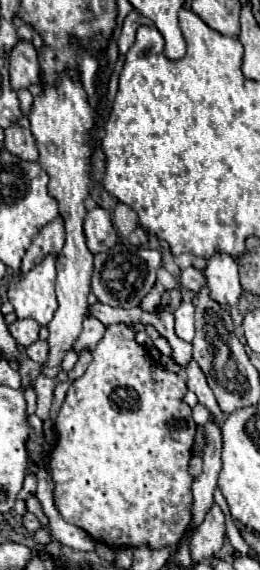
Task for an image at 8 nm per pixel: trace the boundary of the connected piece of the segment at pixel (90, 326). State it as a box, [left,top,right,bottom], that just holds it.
[74,317,106,353]

